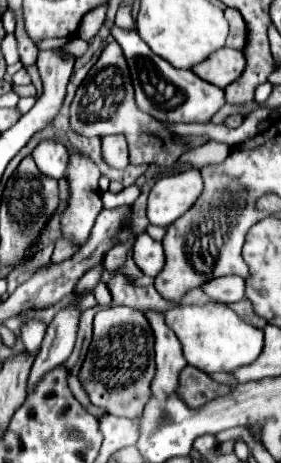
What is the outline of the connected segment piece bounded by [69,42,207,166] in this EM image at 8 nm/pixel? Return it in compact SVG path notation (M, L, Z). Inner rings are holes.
M109 42L99 60L93 64L93 68L87 72L85 80L79 84L75 98L69 106L71 116L69 124L71 130L81 136L107 136L107 134L123 134L129 142L129 154L131 158L139 158L139 164L157 164L157 166L171 166L177 162L177 158L195 146L201 146L207 142L205 136L177 136L171 134L151 118L149 114L141 112L135 104L133 90L131 90L131 78L127 74L127 64L123 58L123 52L119 50L117 42ZM105 104L107 104L107 116L105 116Z

